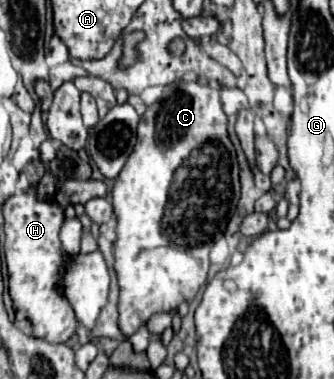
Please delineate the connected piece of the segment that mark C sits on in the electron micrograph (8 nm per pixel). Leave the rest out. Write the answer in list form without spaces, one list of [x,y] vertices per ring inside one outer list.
[[[190,81],[190,83],[180,83],[178,87],[164,87],[164,95],[162,99],[158,99],[154,105],[150,105],[146,109],[146,113],[140,119],[138,125],[138,141],[134,151],[130,153],[124,169],[120,171],[120,175],[116,177],[114,189],[112,189],[112,205],[114,205],[114,215],[118,219],[118,227],[116,227],[116,243],[114,243],[114,257],[116,257],[116,273],[118,273],[118,283],[120,283],[120,301],[118,301],[118,309],[120,309],[120,329],[126,335],[132,335],[140,325],[144,325],[154,313],[172,313],[178,309],[178,305],[182,301],[192,301],[194,295],[198,293],[198,289],[206,283],[206,275],[208,275],[208,253],[218,237],[220,231],[226,231],[226,225],[230,221],[230,217],[236,211],[238,199],[240,199],[240,181],[238,181],[238,161],[236,161],[236,151],[234,145],[228,137],[228,117],[222,109],[222,101],[220,101],[220,89],[218,87],[208,87],[202,85],[200,81]]]

